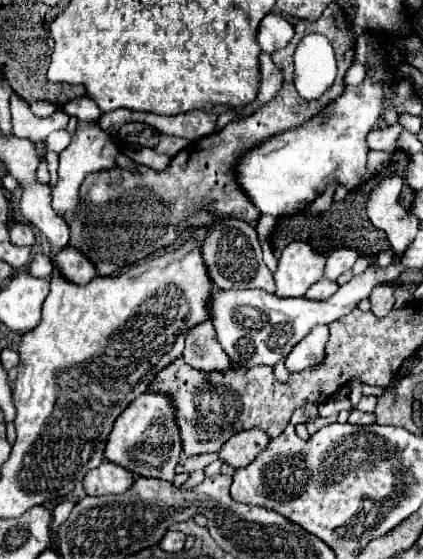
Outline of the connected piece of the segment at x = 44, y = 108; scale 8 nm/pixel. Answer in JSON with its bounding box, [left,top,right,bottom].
[30,101,56,117]

